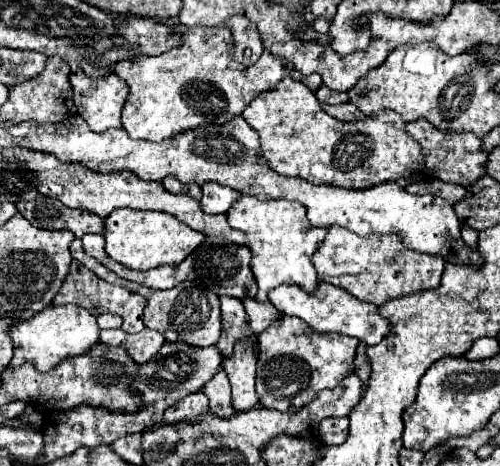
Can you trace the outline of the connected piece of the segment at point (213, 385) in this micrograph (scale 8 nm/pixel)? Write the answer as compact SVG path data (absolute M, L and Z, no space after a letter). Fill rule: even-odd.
M219 369L219 373L203 387L203 393L209 397L209 409L213 415L227 419L235 413L231 405L231 387L223 369Z

